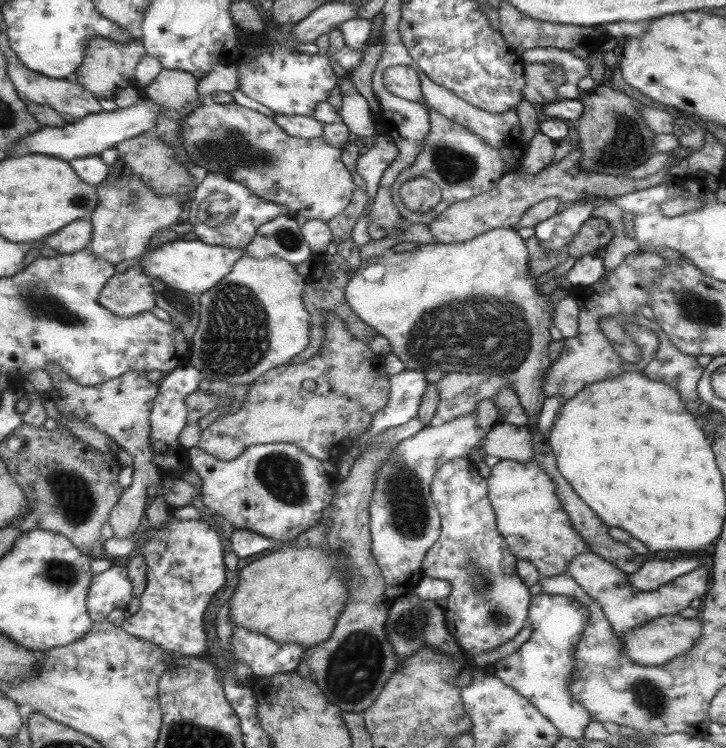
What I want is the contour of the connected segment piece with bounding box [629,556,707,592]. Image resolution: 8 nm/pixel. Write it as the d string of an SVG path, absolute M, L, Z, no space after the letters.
M681 556L674 560L647 560L634 574L629 574L630 585L643 592L657 590L679 576L702 567L702 561L707 559L701 556Z

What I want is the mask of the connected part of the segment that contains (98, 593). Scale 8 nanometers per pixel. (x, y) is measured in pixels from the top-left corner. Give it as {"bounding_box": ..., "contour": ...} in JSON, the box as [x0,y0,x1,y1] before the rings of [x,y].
{"bounding_box":[89,561,134,622],"contour":[[[124,561],[94,575],[93,588],[89,589],[89,616],[94,622],[102,622],[107,621],[113,610],[126,610],[132,600],[133,590],[134,584],[128,577]]]}

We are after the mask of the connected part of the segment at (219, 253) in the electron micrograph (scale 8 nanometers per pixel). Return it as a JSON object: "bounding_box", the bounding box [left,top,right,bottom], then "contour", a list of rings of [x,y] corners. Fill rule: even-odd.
{"bounding_box":[140,237,245,294],"contour":[[[182,237],[179,240],[168,241],[154,251],[142,256],[140,267],[150,280],[160,280],[171,287],[190,292],[202,294],[217,286],[239,259],[245,255],[242,248],[226,248],[205,244],[195,237]]]}

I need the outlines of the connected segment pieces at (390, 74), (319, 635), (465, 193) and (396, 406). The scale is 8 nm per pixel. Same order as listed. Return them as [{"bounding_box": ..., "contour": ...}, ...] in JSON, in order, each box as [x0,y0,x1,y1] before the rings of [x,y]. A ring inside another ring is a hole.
[{"bounding_box":[383,66,426,107],"contour":[[[391,66],[383,74],[384,87],[394,96],[409,101],[420,101],[426,107],[426,98],[422,94],[418,73],[410,66]]]},{"bounding_box":[229,546,349,648],"contour":[[[292,546],[289,549],[280,549],[270,553],[263,558],[255,560],[240,570],[239,582],[236,585],[231,596],[231,602],[229,603],[229,614],[231,615],[231,622],[233,622],[233,628],[246,628],[249,632],[258,632],[268,636],[270,639],[277,641],[278,643],[296,643],[302,645],[304,648],[313,647],[314,645],[326,642],[333,635],[334,628],[337,625],[337,621],[341,613],[344,611],[345,605],[349,600],[349,588],[346,586],[346,577],[344,577],[344,570],[346,567],[342,565],[342,561],[338,561],[340,553],[332,553],[330,549],[322,547],[296,547]]]},{"bounding_box":[391,108,506,225],"contour":[[[427,108],[427,110],[429,110],[431,128],[427,138],[423,141],[423,148],[419,156],[416,156],[414,163],[410,167],[406,167],[401,175],[397,177],[397,181],[391,189],[391,196],[393,196],[393,200],[397,204],[397,208],[401,210],[405,222],[410,222],[410,225],[419,224],[419,222],[431,225],[432,221],[442,214],[444,210],[447,210],[450,204],[479,196],[495,189],[499,180],[506,174],[503,159],[496,148],[489,146],[484,140],[468,131],[464,126],[435,112],[435,109]],[[416,177],[428,178],[441,191],[441,201],[436,207],[430,212],[422,213],[418,216],[409,213],[407,206],[402,203],[396,193],[397,188],[401,188],[404,182]]]},{"bounding_box":[357,369,428,444],"contour":[[[404,369],[400,373],[390,377],[393,382],[390,402],[382,411],[378,411],[374,422],[370,423],[368,431],[358,438],[357,444],[364,444],[370,438],[378,435],[378,432],[386,432],[388,428],[400,427],[418,417],[418,409],[422,395],[426,393],[428,382],[424,371]]]}]

